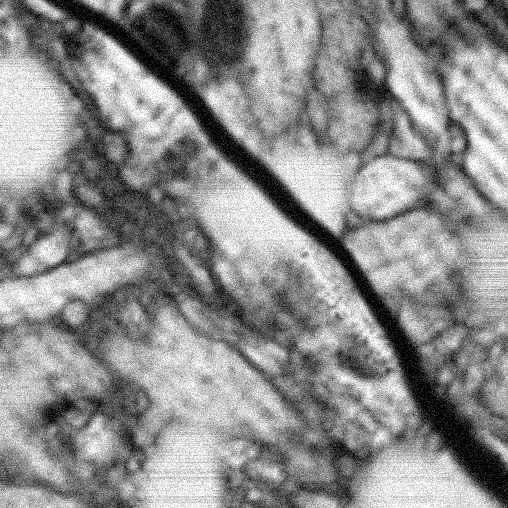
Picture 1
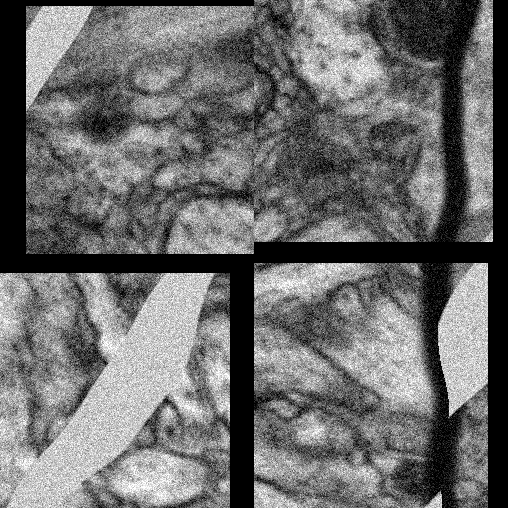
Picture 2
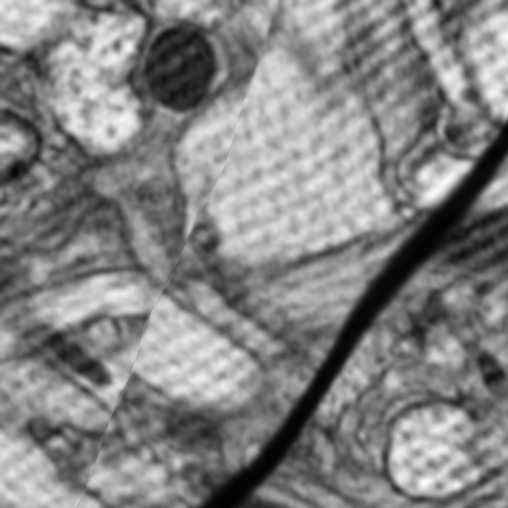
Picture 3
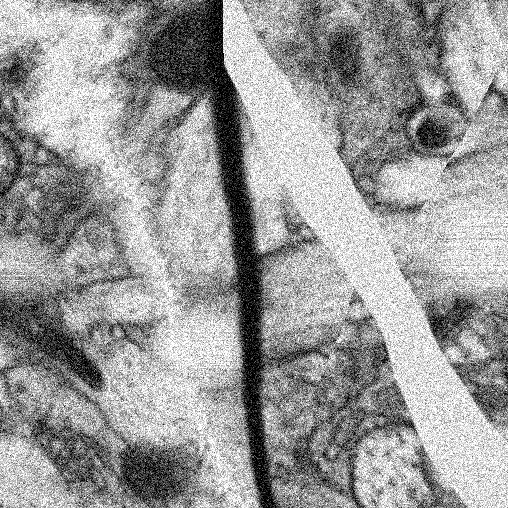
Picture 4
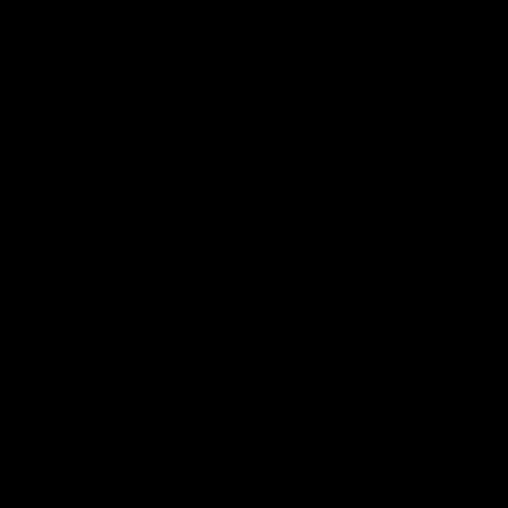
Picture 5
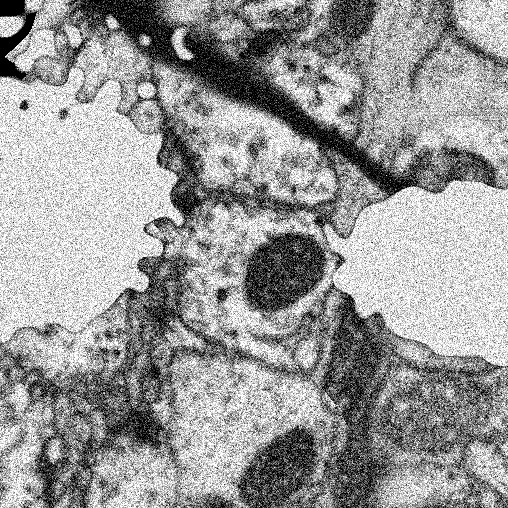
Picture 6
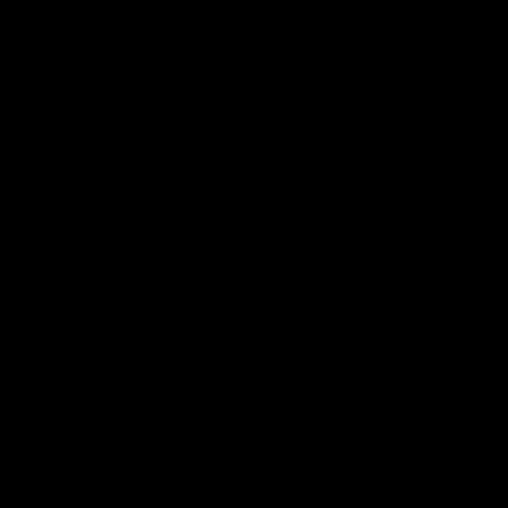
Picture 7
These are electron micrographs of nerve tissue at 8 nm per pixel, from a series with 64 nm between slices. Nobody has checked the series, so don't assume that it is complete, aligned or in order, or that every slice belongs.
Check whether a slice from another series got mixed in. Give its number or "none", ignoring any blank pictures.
6

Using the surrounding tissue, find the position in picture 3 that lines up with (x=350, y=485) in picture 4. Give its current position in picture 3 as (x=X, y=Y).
(x=383, y=467)

